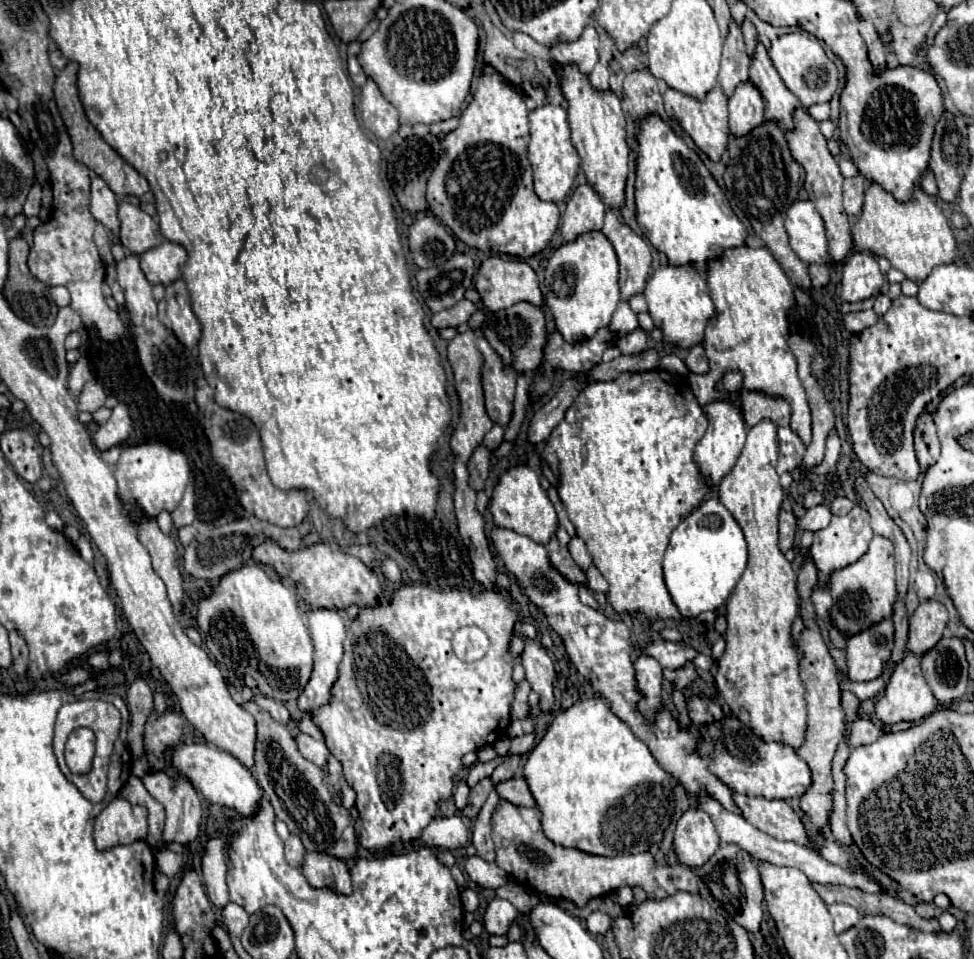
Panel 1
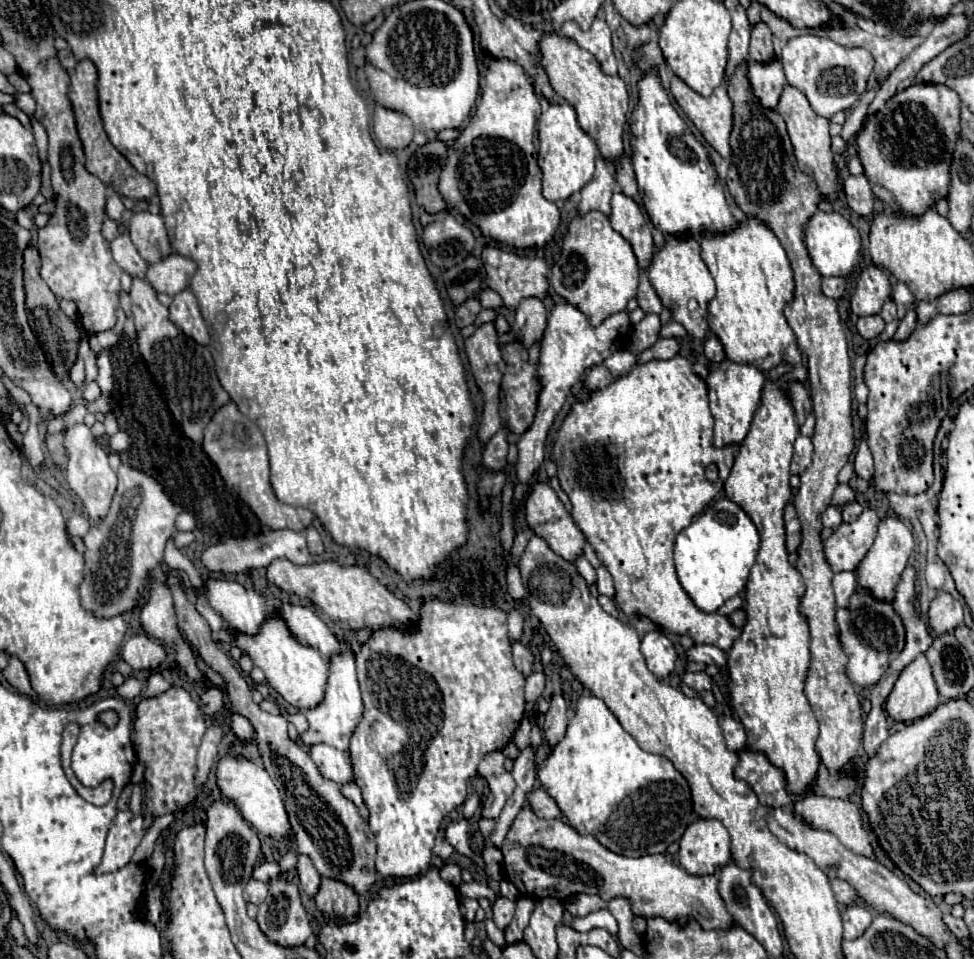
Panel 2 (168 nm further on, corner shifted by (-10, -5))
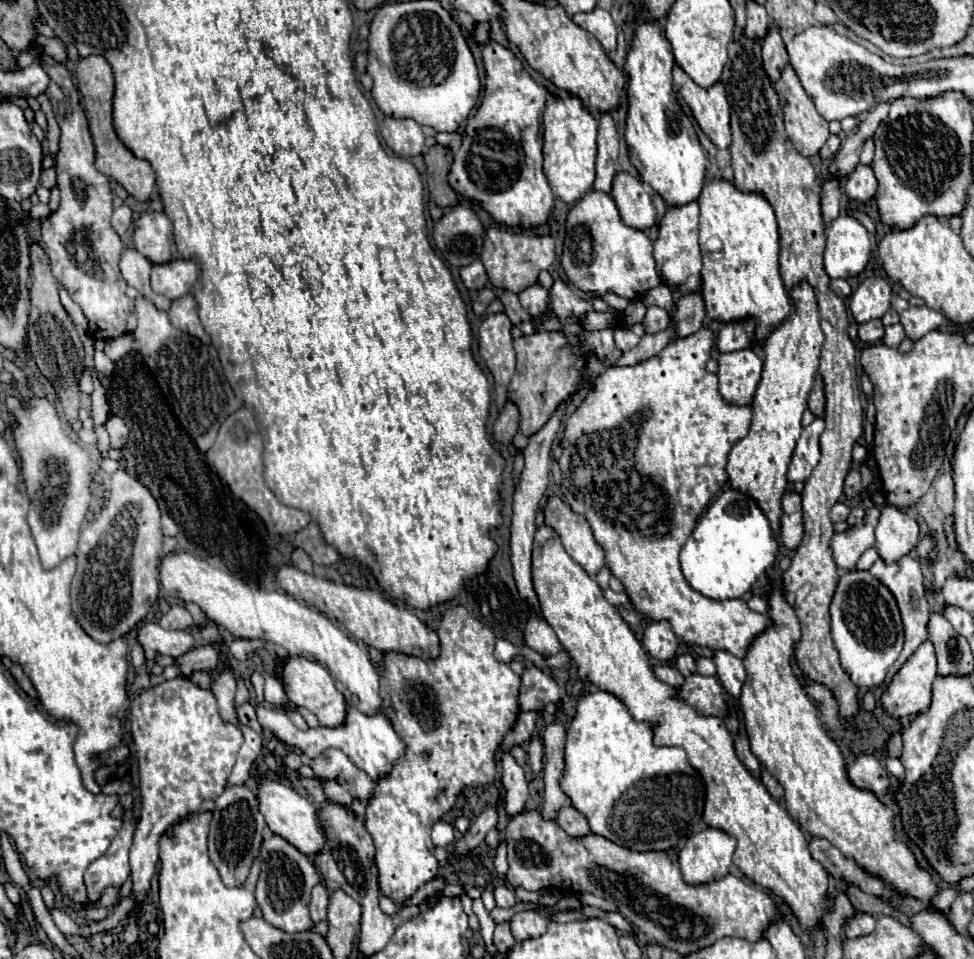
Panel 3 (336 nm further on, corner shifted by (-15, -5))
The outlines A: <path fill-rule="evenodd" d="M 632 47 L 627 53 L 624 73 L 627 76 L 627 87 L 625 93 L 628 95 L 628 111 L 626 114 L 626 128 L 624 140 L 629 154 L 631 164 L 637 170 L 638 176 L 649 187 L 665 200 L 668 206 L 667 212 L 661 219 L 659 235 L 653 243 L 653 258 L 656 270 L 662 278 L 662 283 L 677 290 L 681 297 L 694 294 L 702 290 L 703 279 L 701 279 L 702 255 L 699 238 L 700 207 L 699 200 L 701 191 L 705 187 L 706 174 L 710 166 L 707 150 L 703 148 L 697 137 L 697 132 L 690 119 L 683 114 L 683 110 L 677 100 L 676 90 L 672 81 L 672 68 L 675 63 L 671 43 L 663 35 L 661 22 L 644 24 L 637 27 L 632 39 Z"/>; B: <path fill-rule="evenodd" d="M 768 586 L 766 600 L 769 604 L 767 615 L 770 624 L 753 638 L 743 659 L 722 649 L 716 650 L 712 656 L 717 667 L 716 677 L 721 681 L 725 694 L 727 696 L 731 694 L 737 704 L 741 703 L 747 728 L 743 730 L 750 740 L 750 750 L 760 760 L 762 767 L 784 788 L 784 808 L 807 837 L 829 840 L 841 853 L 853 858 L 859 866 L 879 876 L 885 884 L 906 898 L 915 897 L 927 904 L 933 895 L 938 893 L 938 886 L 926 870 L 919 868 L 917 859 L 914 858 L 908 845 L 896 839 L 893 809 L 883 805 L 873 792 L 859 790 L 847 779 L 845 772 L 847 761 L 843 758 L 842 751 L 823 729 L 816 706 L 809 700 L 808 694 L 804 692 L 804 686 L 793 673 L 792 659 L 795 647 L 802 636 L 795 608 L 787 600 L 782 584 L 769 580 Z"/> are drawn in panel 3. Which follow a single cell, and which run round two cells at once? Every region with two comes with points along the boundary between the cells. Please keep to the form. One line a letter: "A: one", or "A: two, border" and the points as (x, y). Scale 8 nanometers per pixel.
A: two, border (695, 201), (685, 205), (668, 207)
B: two, border (742, 659), (746, 675), (739, 692), (739, 697), (735, 700)

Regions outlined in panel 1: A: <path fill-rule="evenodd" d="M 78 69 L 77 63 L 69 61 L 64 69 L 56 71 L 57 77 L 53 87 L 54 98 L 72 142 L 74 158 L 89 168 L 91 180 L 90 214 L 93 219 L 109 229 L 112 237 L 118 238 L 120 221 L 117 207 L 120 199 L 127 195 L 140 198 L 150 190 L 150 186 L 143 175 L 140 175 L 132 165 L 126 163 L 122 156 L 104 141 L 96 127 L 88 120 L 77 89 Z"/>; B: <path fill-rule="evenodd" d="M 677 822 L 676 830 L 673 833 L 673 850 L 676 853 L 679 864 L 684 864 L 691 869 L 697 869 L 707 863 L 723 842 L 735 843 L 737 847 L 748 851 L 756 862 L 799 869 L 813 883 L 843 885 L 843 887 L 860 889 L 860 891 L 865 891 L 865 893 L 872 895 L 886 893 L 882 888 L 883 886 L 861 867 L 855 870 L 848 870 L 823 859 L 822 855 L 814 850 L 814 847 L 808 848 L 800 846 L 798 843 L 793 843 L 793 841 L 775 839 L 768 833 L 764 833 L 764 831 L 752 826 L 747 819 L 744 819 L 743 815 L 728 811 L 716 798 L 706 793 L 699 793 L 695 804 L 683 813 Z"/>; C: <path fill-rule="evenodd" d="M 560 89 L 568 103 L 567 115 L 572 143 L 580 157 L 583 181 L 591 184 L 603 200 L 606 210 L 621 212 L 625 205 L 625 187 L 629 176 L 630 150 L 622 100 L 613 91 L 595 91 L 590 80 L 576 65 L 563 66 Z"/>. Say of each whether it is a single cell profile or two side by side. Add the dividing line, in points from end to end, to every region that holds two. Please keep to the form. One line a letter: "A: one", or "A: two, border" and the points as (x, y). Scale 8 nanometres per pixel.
A: two, border (89, 170), (93, 170), (119, 199)
B: two, border (695, 804), (707, 815), (722, 842)
C: one

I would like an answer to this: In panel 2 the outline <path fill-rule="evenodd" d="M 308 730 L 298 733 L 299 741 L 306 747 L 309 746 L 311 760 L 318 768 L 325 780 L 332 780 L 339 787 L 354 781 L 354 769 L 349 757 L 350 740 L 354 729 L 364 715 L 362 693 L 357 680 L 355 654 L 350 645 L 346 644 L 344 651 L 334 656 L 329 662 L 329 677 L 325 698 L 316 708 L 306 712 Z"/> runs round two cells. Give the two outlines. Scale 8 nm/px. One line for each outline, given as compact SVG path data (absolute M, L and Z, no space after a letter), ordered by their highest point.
M346 644L344 651L334 656L329 662L329 677L325 698L316 708L306 712L308 720L308 730L298 733L299 741L306 747L315 744L328 744L330 747L337 748L339 752L349 755L350 740L354 729L358 727L359 721L364 715L364 704L362 693L357 680L357 668L355 666L355 654L350 645Z
M315 744L309 749L311 760L325 780L332 780L339 787L354 781L351 757L328 744Z

